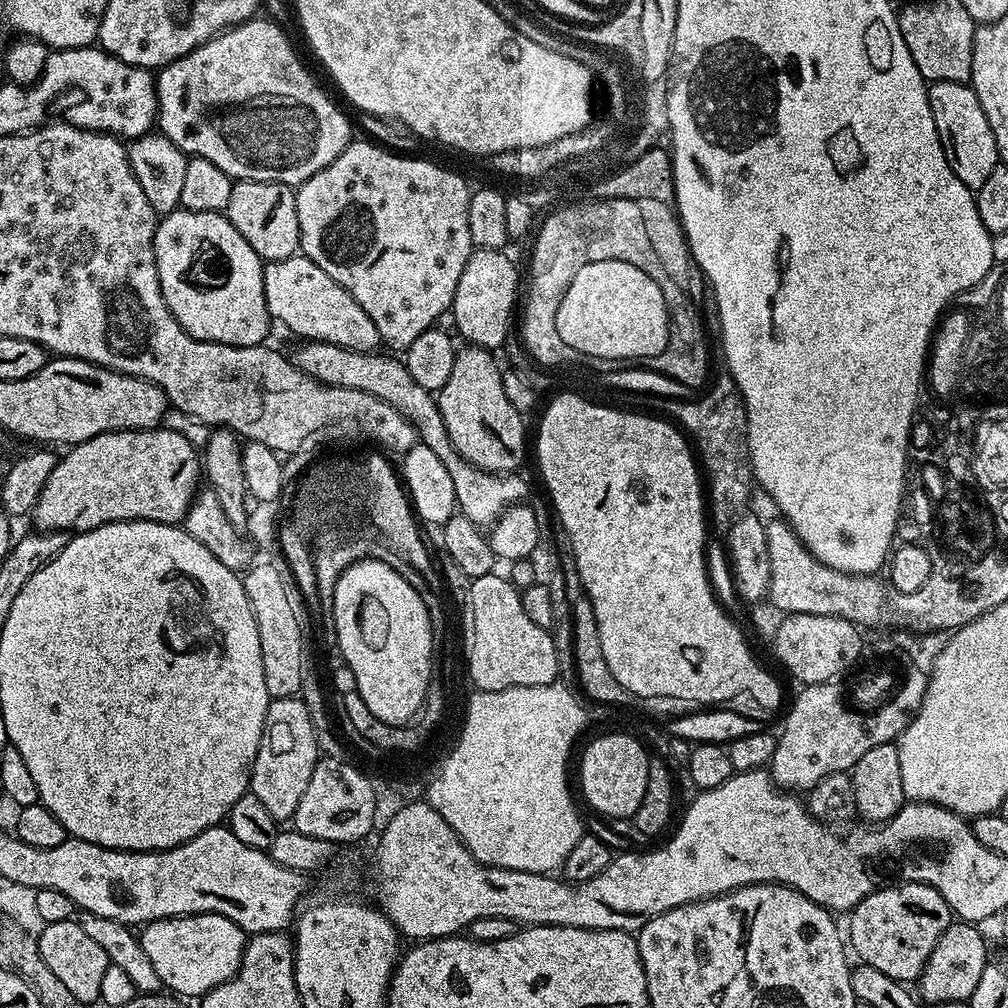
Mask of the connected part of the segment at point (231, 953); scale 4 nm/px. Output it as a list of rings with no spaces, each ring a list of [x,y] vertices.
[[[213,912],[152,920],[143,925],[138,937],[161,985],[180,998],[205,996],[218,985],[234,978],[246,943],[245,932],[235,922]]]

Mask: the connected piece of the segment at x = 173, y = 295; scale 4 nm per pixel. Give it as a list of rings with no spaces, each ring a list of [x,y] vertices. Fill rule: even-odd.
[[[179,207],[175,212],[161,215],[154,234],[154,258],[162,298],[166,298],[170,314],[195,340],[230,346],[254,346],[267,341],[270,317],[264,293],[265,261],[260,259],[254,246],[234,230],[224,212],[191,212]]]

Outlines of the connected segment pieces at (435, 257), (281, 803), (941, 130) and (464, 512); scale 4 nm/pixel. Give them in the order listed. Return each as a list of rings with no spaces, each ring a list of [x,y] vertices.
[[[356,138],[330,166],[318,170],[295,193],[300,252],[326,270],[370,314],[385,349],[403,354],[418,334],[435,325],[438,314],[451,309],[458,278],[462,278],[462,269],[474,250],[466,222],[470,187],[458,173],[428,160],[395,156]]]
[[[296,696],[269,699],[262,738],[252,767],[250,790],[258,802],[270,810],[270,818],[278,822],[291,821],[298,810],[298,802],[302,802],[302,794],[306,794],[306,786],[310,786],[310,774],[314,774],[314,766],[321,756],[316,743],[316,728],[303,699]]]
[[[934,80],[928,84],[928,101],[930,114],[934,114],[934,126],[938,126],[938,138],[942,142],[946,162],[950,162],[950,170],[962,178],[967,188],[980,188],[1000,163],[1000,155],[994,142],[994,130],[990,130],[990,122],[986,122],[986,114],[982,114],[978,94],[974,94],[971,83]]]
[[[321,340],[304,342],[301,345],[301,348],[290,356],[298,370],[302,370],[307,376],[323,384],[374,394],[374,398],[394,406],[394,410],[401,412],[416,427],[419,443],[430,446],[430,450],[434,450],[434,454],[442,458],[442,466],[446,466],[446,471],[450,474],[450,482],[454,482],[454,498],[459,515],[470,518],[470,522],[475,524],[491,526],[507,508],[521,503],[529,495],[528,484],[520,474],[483,472],[461,456],[459,450],[450,442],[450,434],[446,434],[446,422],[442,422],[437,397],[422,386],[418,386],[414,378],[410,378],[410,370],[403,359],[392,354],[380,356],[381,354],[376,352],[355,352]]]

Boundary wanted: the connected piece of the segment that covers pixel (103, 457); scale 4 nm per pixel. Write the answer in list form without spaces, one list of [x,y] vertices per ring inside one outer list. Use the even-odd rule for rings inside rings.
[[[165,426],[143,428],[141,432],[138,430],[126,430],[125,432],[98,434],[86,442],[71,445],[65,452],[68,453],[65,456],[61,455],[57,459],[54,470],[50,470],[50,478],[46,478],[46,486],[42,486],[42,494],[38,498],[35,508],[30,513],[31,519],[36,519],[35,527],[45,532],[62,531],[69,534],[89,532],[90,529],[97,528],[103,524],[113,524],[123,520],[153,520],[159,524],[179,525],[183,521],[185,514],[187,514],[189,506],[192,505],[192,501],[195,500],[197,491],[202,484],[202,460],[198,455],[198,448],[184,438],[182,434],[176,433]]]

